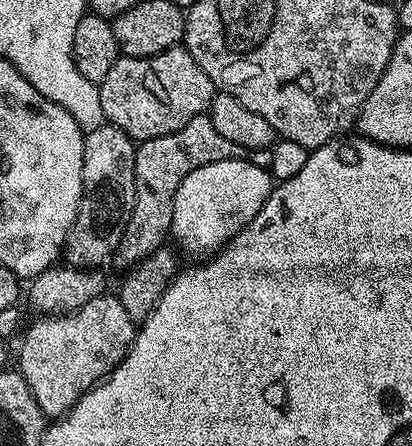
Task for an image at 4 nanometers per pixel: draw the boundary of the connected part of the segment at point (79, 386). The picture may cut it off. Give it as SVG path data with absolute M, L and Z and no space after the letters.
M116 294L94 298L73 312L36 319L40 320L23 329L18 371L26 378L38 406L48 418L63 416L83 392L90 391L119 366L138 331Z

